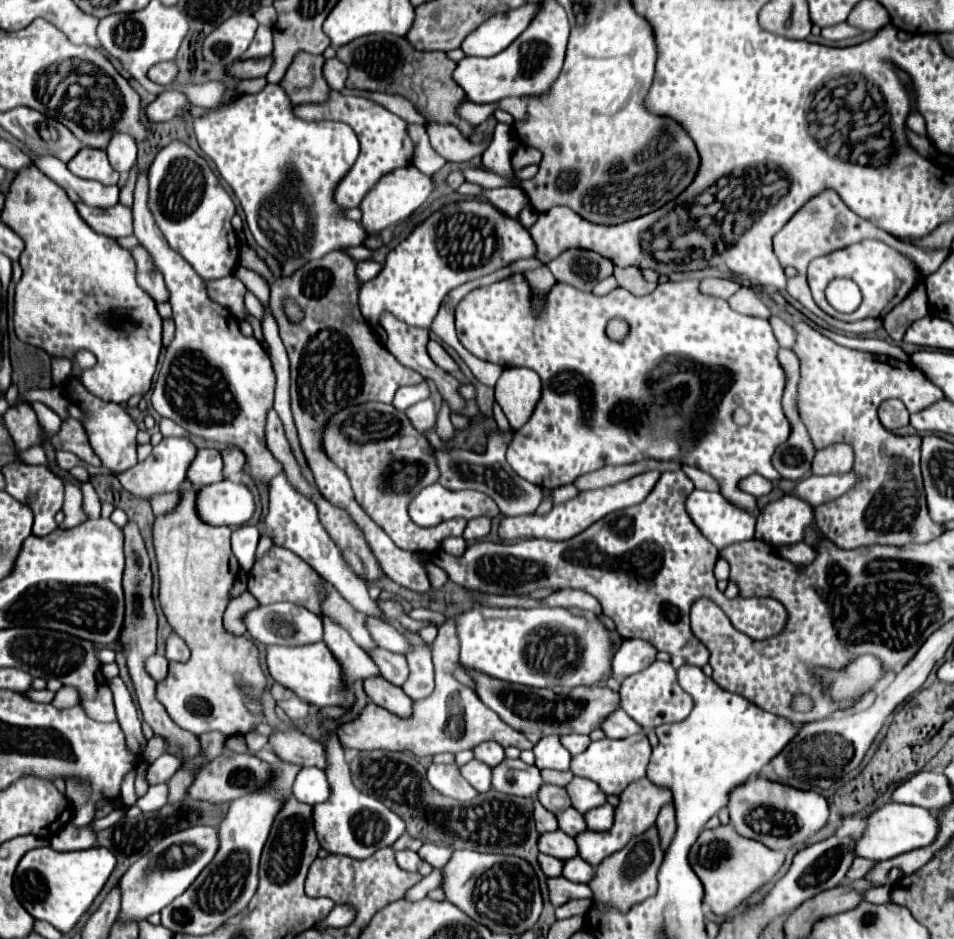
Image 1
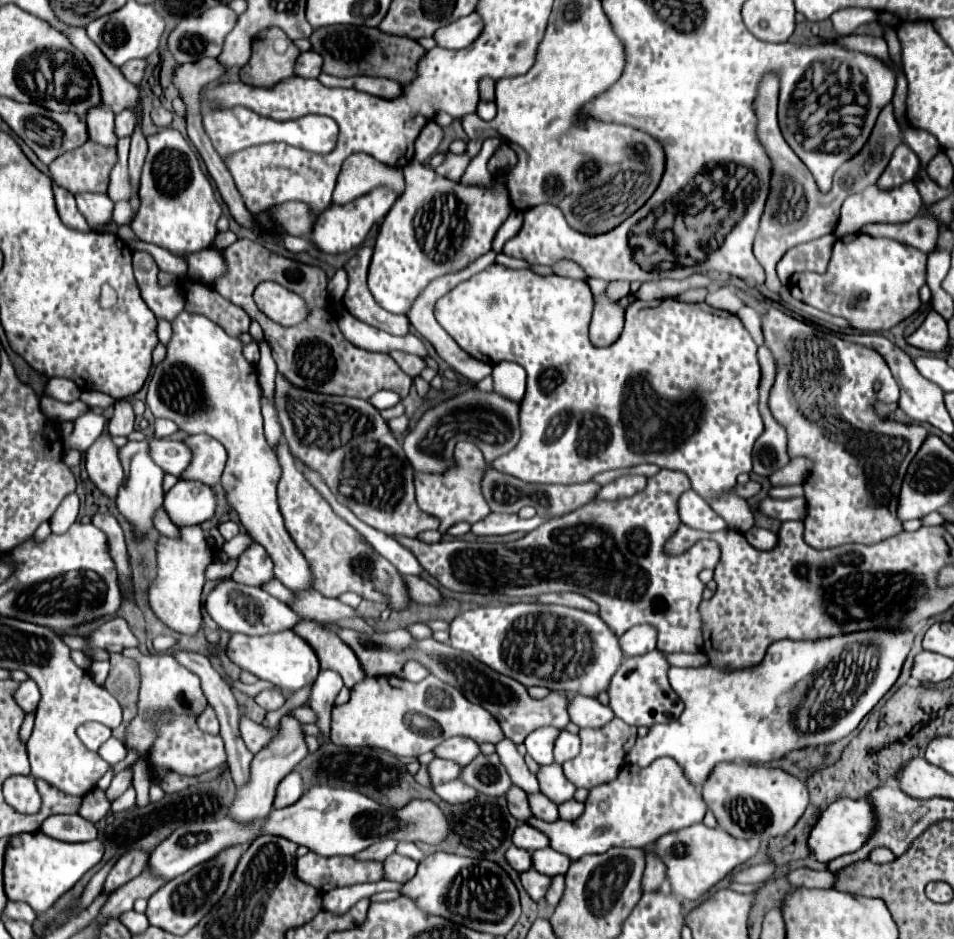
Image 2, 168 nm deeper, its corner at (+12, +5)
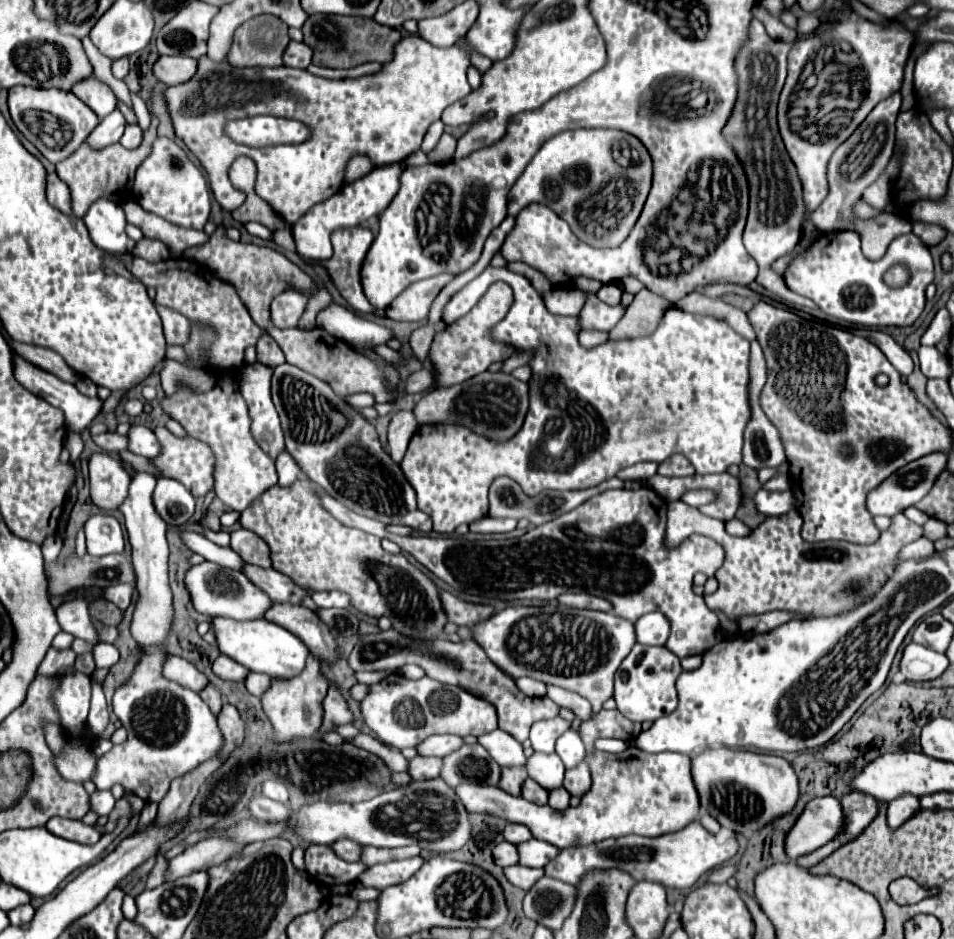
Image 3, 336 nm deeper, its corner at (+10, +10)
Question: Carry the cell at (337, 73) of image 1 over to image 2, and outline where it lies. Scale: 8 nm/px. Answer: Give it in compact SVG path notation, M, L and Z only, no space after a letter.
M315 51L299 53L299 57L295 61L295 75L317 77L321 73L321 65L323 65L323 59L321 59L319 53L315 53Z

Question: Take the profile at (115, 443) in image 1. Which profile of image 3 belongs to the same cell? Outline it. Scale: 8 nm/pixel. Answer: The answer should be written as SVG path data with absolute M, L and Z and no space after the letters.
M107 452L93 454L89 458L89 476L93 502L105 510L117 510L127 498L127 486L131 480L123 462Z

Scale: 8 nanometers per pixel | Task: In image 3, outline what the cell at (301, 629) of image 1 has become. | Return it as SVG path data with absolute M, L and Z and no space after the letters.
M203 562L199 566L193 566L187 572L185 578L187 590L191 592L191 600L197 612L209 616L209 618L233 618L233 620L259 620L265 618L265 612L273 606L273 600L257 588L243 572L229 570L223 566L217 566L213 562Z

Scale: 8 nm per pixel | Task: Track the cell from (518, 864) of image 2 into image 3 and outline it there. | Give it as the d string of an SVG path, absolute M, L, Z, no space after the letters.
M501 842L493 848L493 858L499 866L507 868L507 866L513 866L513 864L519 864L519 852L517 852L517 846L515 844L509 844L509 842Z

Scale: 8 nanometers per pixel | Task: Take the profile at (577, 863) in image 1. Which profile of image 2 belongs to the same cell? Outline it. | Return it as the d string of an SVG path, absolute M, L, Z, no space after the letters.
M545 847L541 851L533 851L533 869L543 875L549 875L549 877L565 875L569 865L571 865L571 859L565 857L563 853L553 851L551 847Z

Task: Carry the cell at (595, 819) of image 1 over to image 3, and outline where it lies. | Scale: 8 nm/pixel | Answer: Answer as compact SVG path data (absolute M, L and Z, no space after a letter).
M555 788L549 792L549 806L555 810L569 808L569 800L571 800L571 794L565 788Z

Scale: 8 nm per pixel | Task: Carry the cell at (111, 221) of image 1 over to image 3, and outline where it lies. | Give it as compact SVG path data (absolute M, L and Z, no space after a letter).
M49 170L49 174L47 174L47 200L51 206L61 210L63 214L67 214L67 216L73 214L69 186L53 170Z

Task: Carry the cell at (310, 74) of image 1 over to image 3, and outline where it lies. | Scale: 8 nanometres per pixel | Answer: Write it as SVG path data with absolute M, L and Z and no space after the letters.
M255 16L235 32L235 44L227 62L235 68L283 66L283 54L291 42L287 26L277 16Z

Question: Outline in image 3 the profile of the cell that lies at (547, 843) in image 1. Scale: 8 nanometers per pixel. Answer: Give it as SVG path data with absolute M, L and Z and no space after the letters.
M507 824L503 834L505 834L505 840L511 842L511 844L521 844L521 842L527 842L527 840L533 838L531 830L523 824Z

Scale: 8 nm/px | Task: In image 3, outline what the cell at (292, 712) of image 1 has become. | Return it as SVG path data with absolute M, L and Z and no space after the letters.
M251 672L251 674L245 678L245 686L247 686L247 690L249 690L253 696L261 698L261 696L269 690L271 678L269 678L267 674L255 674L255 672Z

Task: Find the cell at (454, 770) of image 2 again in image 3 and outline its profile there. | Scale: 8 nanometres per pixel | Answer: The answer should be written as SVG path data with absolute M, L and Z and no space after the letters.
M415 756L413 760L409 760L407 772L413 776L413 780L433 780L441 776L441 766L443 766L441 758Z

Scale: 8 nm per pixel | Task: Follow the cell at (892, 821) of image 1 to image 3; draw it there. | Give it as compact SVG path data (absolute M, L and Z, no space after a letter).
M823 796L811 800L803 816L795 822L795 828L787 834L787 856L797 860L799 856L811 854L813 850L831 842L845 828L845 814L841 800L835 796Z

